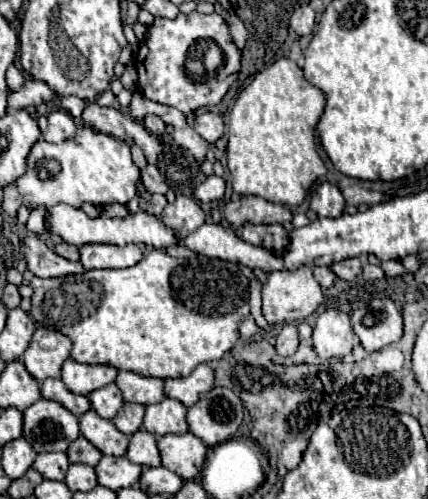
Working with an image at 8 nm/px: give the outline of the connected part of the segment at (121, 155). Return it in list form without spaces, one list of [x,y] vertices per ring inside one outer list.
[[[80,125],[74,139],[62,143],[38,139],[28,155],[26,173],[16,181],[16,185],[24,197],[24,205],[34,209],[38,205],[52,207],[56,203],[68,203],[74,207],[80,207],[82,203],[124,205],[136,195],[138,181],[140,169],[134,165],[130,147],[124,141]]]

